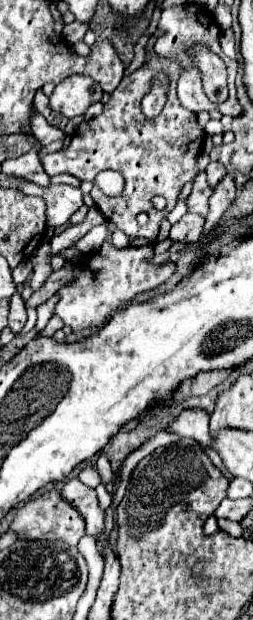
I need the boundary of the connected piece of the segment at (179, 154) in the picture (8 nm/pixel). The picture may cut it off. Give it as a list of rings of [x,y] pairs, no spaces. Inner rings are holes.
[[[156,56],[156,58],[152,58],[152,62],[150,62],[150,64],[144,64],[144,66],[142,66],[142,68],[138,68],[136,72],[132,72],[132,74],[126,74],[126,76],[122,78],[122,82],[120,82],[120,84],[118,85],[118,88],[116,88],[116,90],[112,92],[112,96],[110,96],[110,100],[108,100],[108,102],[104,104],[104,112],[102,112],[100,116],[96,116],[96,118],[90,118],[90,120],[84,120],[84,122],[82,122],[82,124],[80,124],[80,126],[76,128],[76,132],[74,132],[74,136],[72,136],[72,142],[70,142],[70,146],[68,146],[67,148],[58,150],[58,152],[54,152],[54,154],[48,154],[48,156],[44,156],[44,158],[42,158],[42,164],[44,164],[44,170],[46,170],[46,172],[48,172],[50,176],[56,176],[56,174],[62,174],[62,172],[68,172],[68,174],[72,174],[72,176],[76,176],[76,178],[80,178],[80,180],[94,180],[94,178],[96,178],[96,174],[98,174],[100,170],[118,170],[118,172],[122,172],[122,174],[124,174],[124,178],[126,178],[126,186],[124,186],[124,192],[122,192],[120,196],[116,196],[116,198],[110,198],[110,196],[106,196],[106,194],[104,194],[104,192],[100,190],[100,188],[96,188],[96,186],[94,186],[94,188],[92,188],[92,198],[94,198],[94,202],[96,202],[96,206],[98,206],[98,208],[102,210],[102,214],[104,214],[104,216],[106,216],[108,220],[112,220],[112,222],[114,222],[114,224],[116,224],[116,226],[118,226],[118,228],[120,228],[120,230],[122,230],[122,232],[124,232],[126,236],[130,236],[130,238],[146,238],[146,240],[156,240],[156,236],[158,236],[158,228],[160,228],[160,220],[162,220],[162,218],[164,218],[164,216],[166,216],[166,214],[168,214],[168,212],[170,212],[170,210],[174,208],[174,204],[176,204],[176,198],[178,198],[178,194],[180,194],[180,190],[182,190],[182,186],[184,186],[184,184],[186,184],[188,180],[192,180],[192,178],[194,178],[194,174],[196,174],[196,166],[194,166],[194,164],[196,164],[197,162],[197,158],[198,158],[197,155],[201,150],[202,144],[206,137],[206,132],[205,130],[202,130],[200,126],[198,126],[198,122],[196,122],[196,114],[192,114],[192,112],[188,112],[188,110],[186,110],[186,108],[182,108],[182,104],[178,102],[178,98],[176,98],[176,76],[178,76],[178,68],[176,68],[176,62],[172,62],[172,60],[164,60],[164,58],[160,58],[160,56]],[[160,72],[164,72],[164,74],[168,76],[168,96],[166,96],[166,104],[164,104],[164,108],[162,108],[162,120],[158,120],[158,118],[156,118],[156,120],[146,120],[146,118],[144,118],[144,114],[140,112],[140,100],[144,98],[144,94],[146,94],[146,92],[150,92],[150,86],[152,86],[154,78],[156,78],[156,76],[158,76]],[[154,196],[162,196],[162,198],[166,198],[166,200],[168,200],[168,212],[160,212],[160,210],[156,210],[156,208],[152,206],[152,198],[154,198]],[[142,210],[146,210],[146,212],[150,214],[150,222],[148,222],[146,226],[138,226],[138,224],[136,224],[136,214],[138,214],[138,212],[142,212]]]

